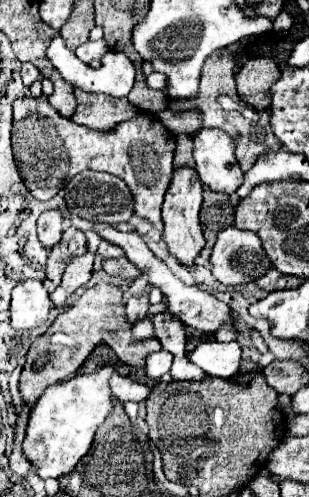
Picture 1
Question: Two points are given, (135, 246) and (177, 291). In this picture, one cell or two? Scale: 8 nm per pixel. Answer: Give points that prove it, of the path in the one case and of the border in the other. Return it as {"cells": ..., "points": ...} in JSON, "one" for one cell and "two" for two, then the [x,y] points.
{"cells":"one","points":[[155,266]]}

